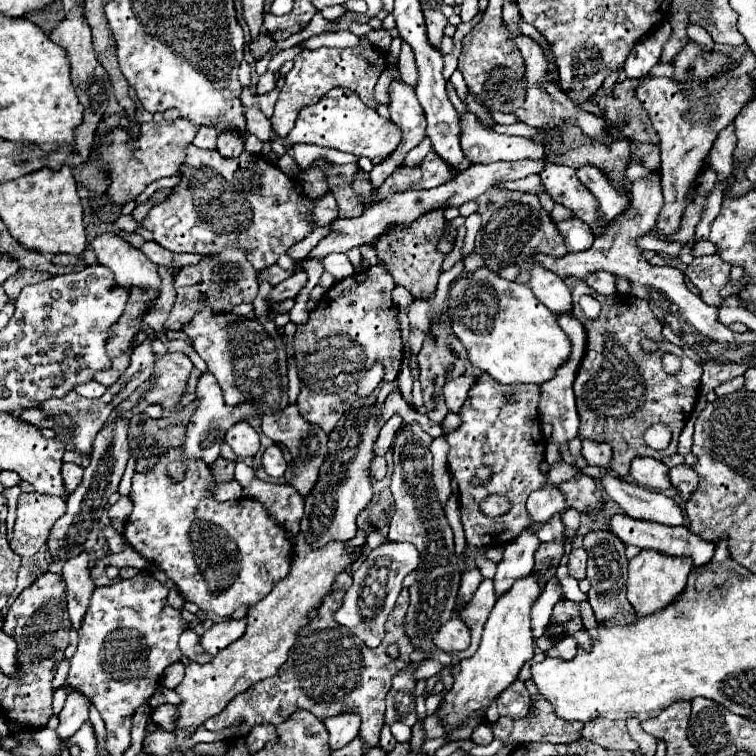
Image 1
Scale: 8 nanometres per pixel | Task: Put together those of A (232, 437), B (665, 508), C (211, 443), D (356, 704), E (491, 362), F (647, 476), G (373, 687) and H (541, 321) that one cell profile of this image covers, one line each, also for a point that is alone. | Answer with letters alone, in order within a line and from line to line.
A
B
C
D G
E H
F

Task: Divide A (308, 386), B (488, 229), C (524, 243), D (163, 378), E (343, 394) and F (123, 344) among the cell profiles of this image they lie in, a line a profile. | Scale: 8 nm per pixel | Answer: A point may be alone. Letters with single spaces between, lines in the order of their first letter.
A E
B C
D
F

